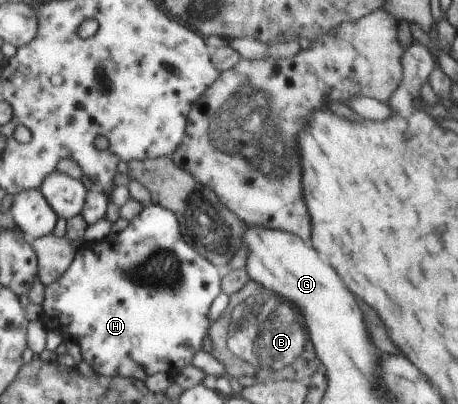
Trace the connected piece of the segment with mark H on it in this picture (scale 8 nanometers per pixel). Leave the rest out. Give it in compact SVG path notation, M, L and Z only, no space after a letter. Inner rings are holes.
M157 204L144 205L143 209L137 217L134 217L125 229L120 233L112 233L104 240L92 243L90 245L84 243L76 249L76 255L73 257L73 262L66 269L65 273L57 278L52 284L44 286L43 301L41 302L42 313L44 313L44 323L46 325L54 325L52 319L56 317L56 325L60 321L60 329L66 331L72 339L76 339L78 348L81 354L81 359L92 367L94 374L103 377L121 376L122 378L131 378L144 382L148 376L156 373L164 373L169 376L174 376L174 371L180 371L184 365L188 365L192 361L192 357L202 349L204 335L208 329L207 314L212 304L212 301L220 293L220 275L216 271L214 265L208 263L208 259L202 259L200 253L194 253L180 237L178 233L178 223L176 217L169 210L158 206Z

